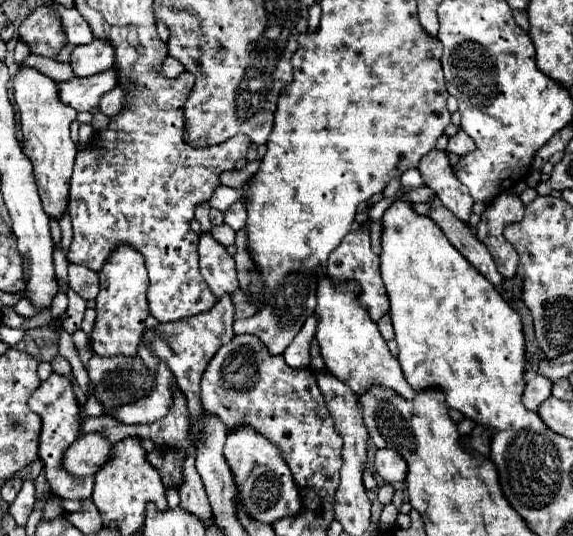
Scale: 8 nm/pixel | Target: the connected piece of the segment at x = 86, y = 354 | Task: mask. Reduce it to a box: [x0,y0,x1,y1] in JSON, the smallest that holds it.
[71,330,92,368]

